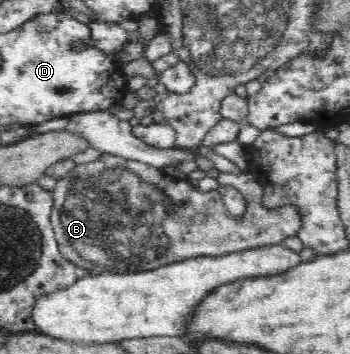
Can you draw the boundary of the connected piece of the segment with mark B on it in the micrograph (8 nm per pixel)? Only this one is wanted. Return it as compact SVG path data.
M92 146L71 158L77 166L69 174L60 180L44 175L36 183L53 193L51 225L55 230L59 252L66 260L85 267L92 275L104 272L130 274L133 271L154 270L187 258L219 257L251 248L279 245L285 238L296 236L302 226L299 208L291 204L274 209L265 207L258 182L248 172L225 174L220 178L221 184L234 186L246 199L247 207L240 219L228 213L222 194L216 189L198 191L196 187L190 188L187 179L164 176L160 169L148 164L101 153Z

